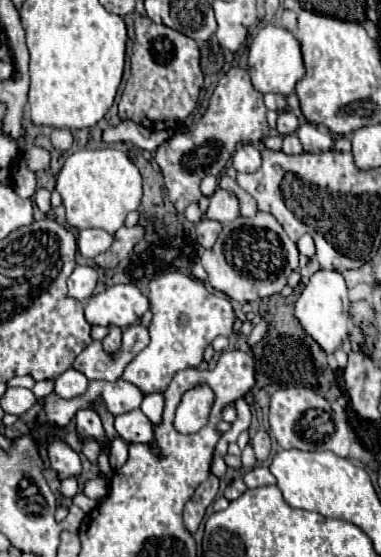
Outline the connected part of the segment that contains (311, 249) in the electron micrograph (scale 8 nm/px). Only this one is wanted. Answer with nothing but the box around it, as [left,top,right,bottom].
[297,234,315,258]

